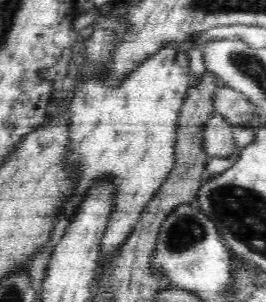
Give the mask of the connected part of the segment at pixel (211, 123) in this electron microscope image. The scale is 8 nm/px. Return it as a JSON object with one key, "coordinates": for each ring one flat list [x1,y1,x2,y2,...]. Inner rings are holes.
{"coordinates":[[216,111,206,121,204,133,202,133,202,144,209,158,228,158,236,153,232,127,233,125]]}

